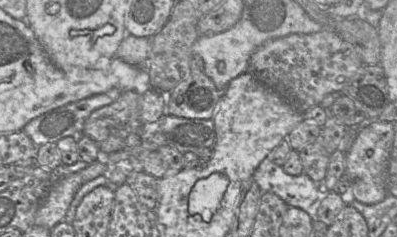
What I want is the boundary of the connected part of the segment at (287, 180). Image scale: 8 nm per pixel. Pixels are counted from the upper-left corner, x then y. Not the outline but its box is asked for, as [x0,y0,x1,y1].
[253,158,319,220]

